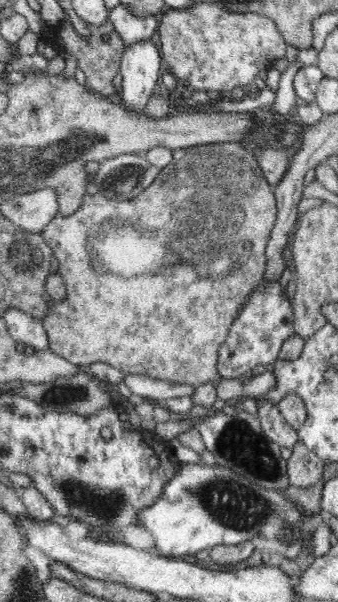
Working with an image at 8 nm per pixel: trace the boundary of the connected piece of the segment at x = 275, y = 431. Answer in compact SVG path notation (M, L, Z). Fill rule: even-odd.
M264 398L257 400L257 419L263 432L281 448L294 449L300 441L298 431L292 429L279 412L279 407Z

